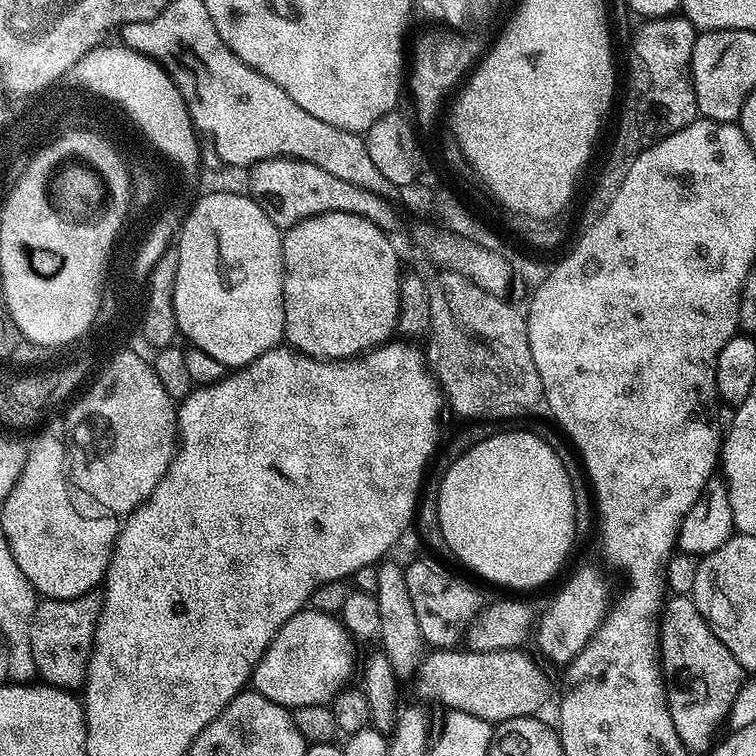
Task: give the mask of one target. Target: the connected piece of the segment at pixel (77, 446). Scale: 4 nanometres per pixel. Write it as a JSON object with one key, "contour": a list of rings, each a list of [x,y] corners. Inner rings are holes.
{"contour":[[[136,352],[115,353],[111,359],[112,368],[108,366],[108,373],[104,374],[100,372],[96,376],[97,380],[89,386],[88,393],[69,410],[68,440],[66,439],[66,444],[70,449],[70,476],[74,481],[75,487],[77,484],[86,495],[93,496],[104,507],[101,509],[105,513],[115,514],[117,517],[124,518],[127,517],[129,512],[135,510],[139,504],[145,504],[148,501],[154,486],[158,486],[158,482],[162,482],[162,478],[166,474],[173,456],[176,454],[178,447],[178,404],[177,401],[170,398],[170,394],[166,394],[162,382],[158,382],[158,374],[152,369],[151,363],[147,359],[144,361]]]}

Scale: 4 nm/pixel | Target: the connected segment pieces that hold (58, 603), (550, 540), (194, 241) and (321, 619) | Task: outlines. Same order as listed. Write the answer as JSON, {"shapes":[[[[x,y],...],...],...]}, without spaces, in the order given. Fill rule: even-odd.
{"shapes":[[[[93,590],[69,600],[41,599],[32,615],[30,626],[30,654],[34,654],[36,676],[55,688],[80,690],[88,678],[88,663],[92,643],[96,637],[96,622],[105,599]]],[[[535,431],[532,432],[500,432],[477,439],[473,448],[468,448],[448,469],[438,483],[436,493],[437,520],[442,526],[442,538],[446,538],[446,546],[451,555],[456,555],[472,572],[477,572],[484,580],[492,584],[505,584],[508,588],[536,588],[544,584],[564,564],[572,543],[578,540],[575,532],[574,493],[571,490],[570,477],[566,474],[558,454]]],[[[235,190],[226,193],[209,192],[202,195],[196,205],[187,209],[182,223],[178,228],[178,278],[174,282],[174,314],[176,326],[181,337],[185,336],[193,348],[206,350],[210,358],[218,358],[218,362],[225,364],[228,369],[245,368],[262,354],[277,347],[284,340],[284,242],[281,229],[262,210],[262,206],[252,199],[251,195],[239,196]]],[[[301,610],[278,630],[266,654],[256,663],[251,687],[289,710],[331,701],[352,672],[352,647],[353,641],[337,617]]]]}

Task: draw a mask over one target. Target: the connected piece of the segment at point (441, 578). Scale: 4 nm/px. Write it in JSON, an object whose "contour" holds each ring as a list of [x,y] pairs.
{"contour":[[[419,558],[404,568],[406,590],[410,590],[410,602],[418,618],[418,630],[422,630],[425,645],[436,650],[450,648],[465,639],[469,625],[480,613],[482,601],[480,592],[472,584],[467,584],[460,576],[455,576],[444,564],[436,560]]]}

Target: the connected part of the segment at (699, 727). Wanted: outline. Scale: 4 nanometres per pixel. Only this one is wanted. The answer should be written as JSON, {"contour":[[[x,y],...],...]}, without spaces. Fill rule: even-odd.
{"contour":[[[669,595],[660,609],[659,622],[660,670],[674,730],[678,730],[678,738],[682,738],[689,753],[707,753],[714,744],[712,734],[727,719],[734,698],[742,690],[746,669],[726,650],[691,596]]]}

